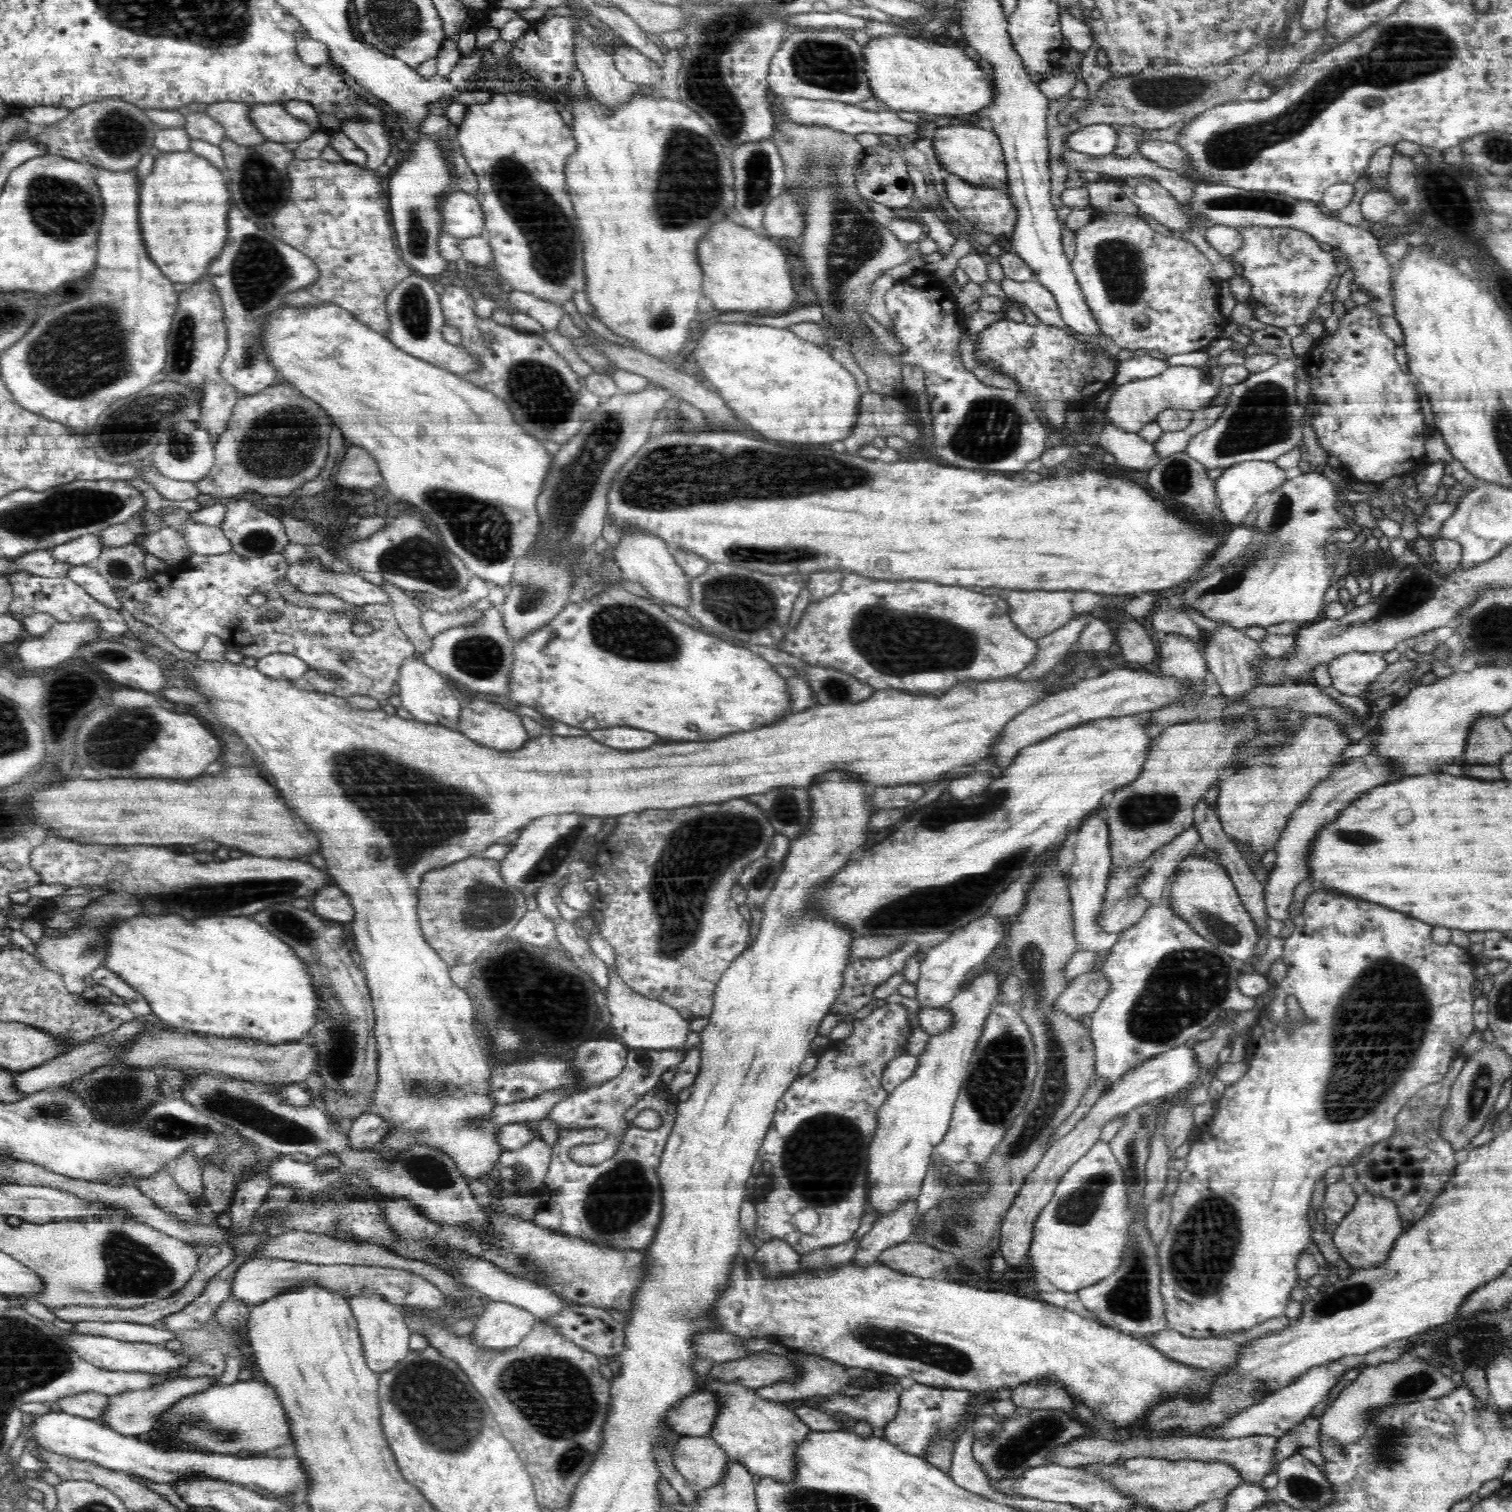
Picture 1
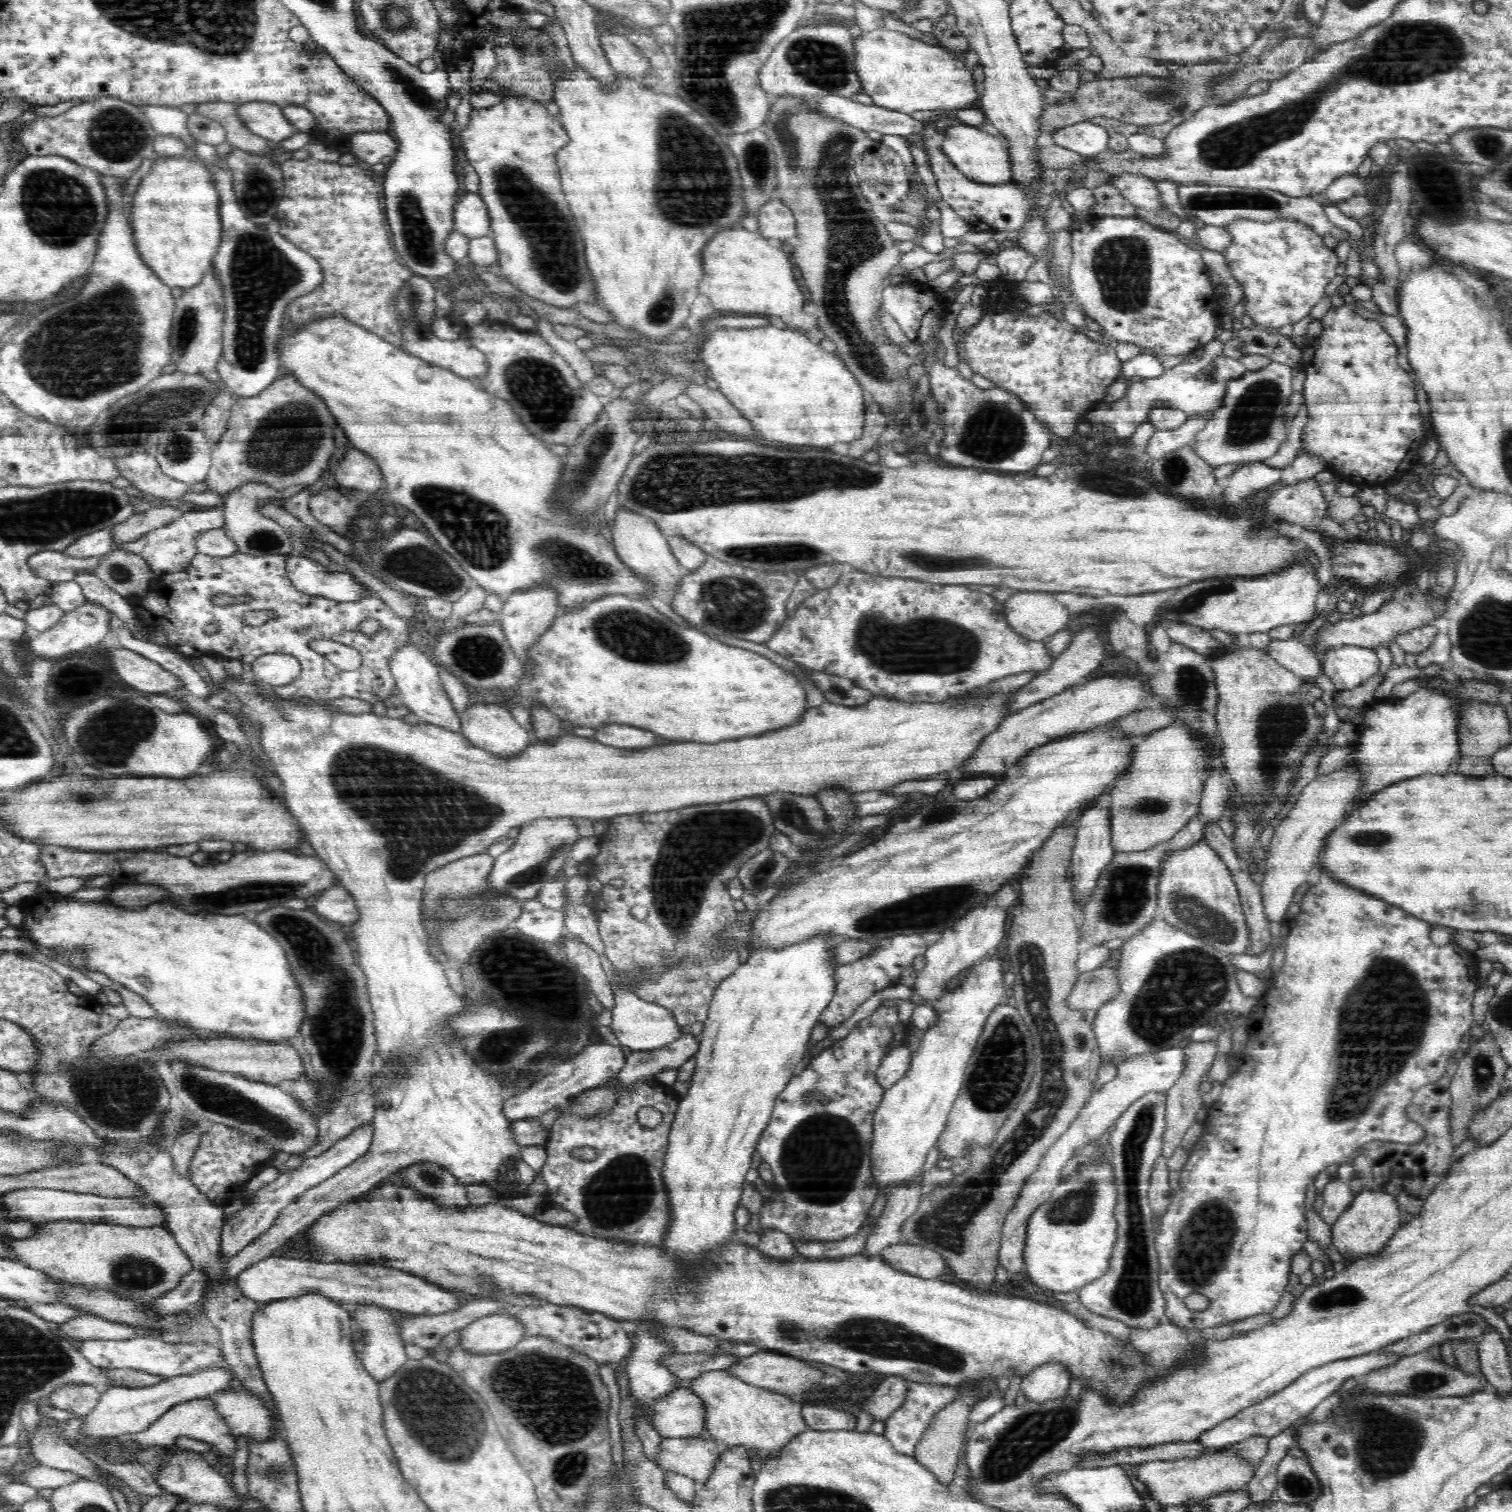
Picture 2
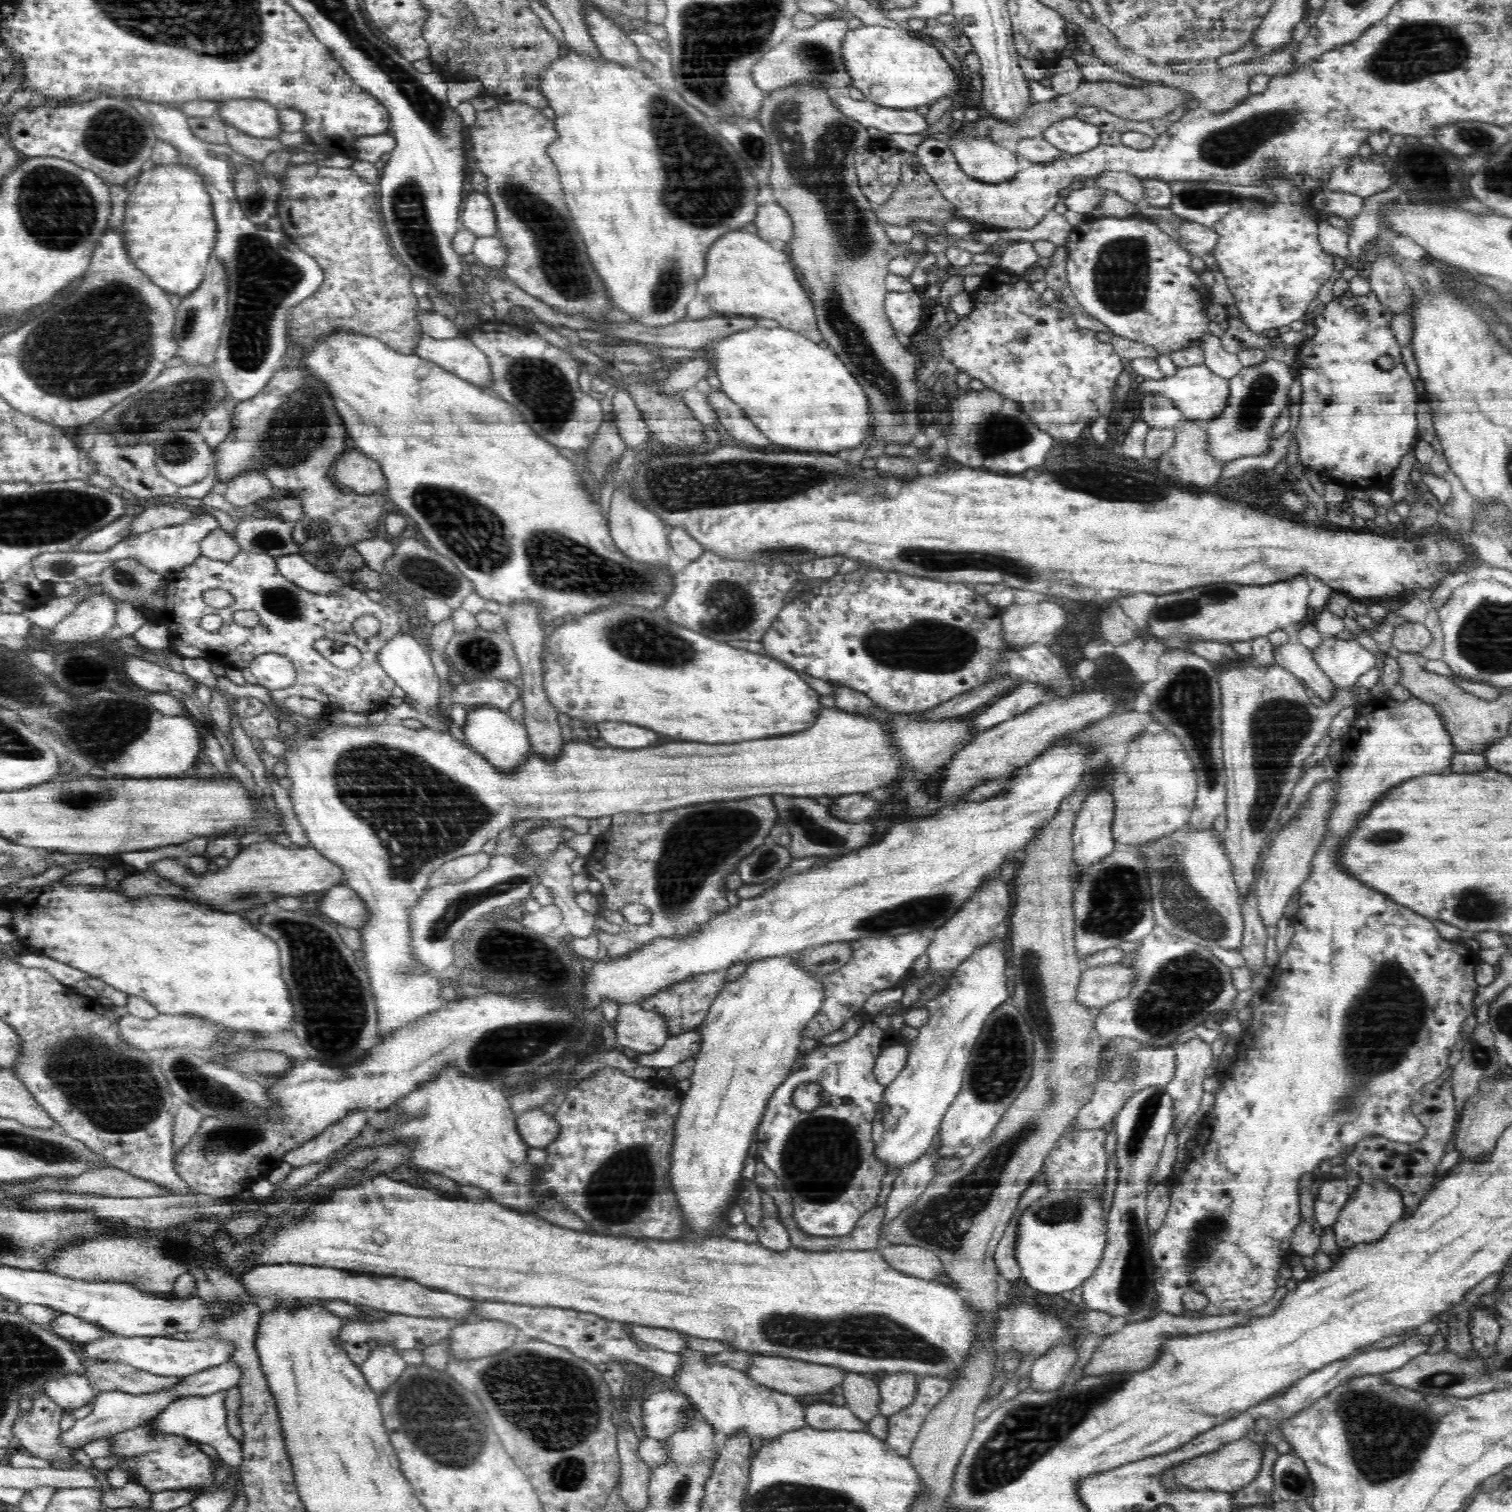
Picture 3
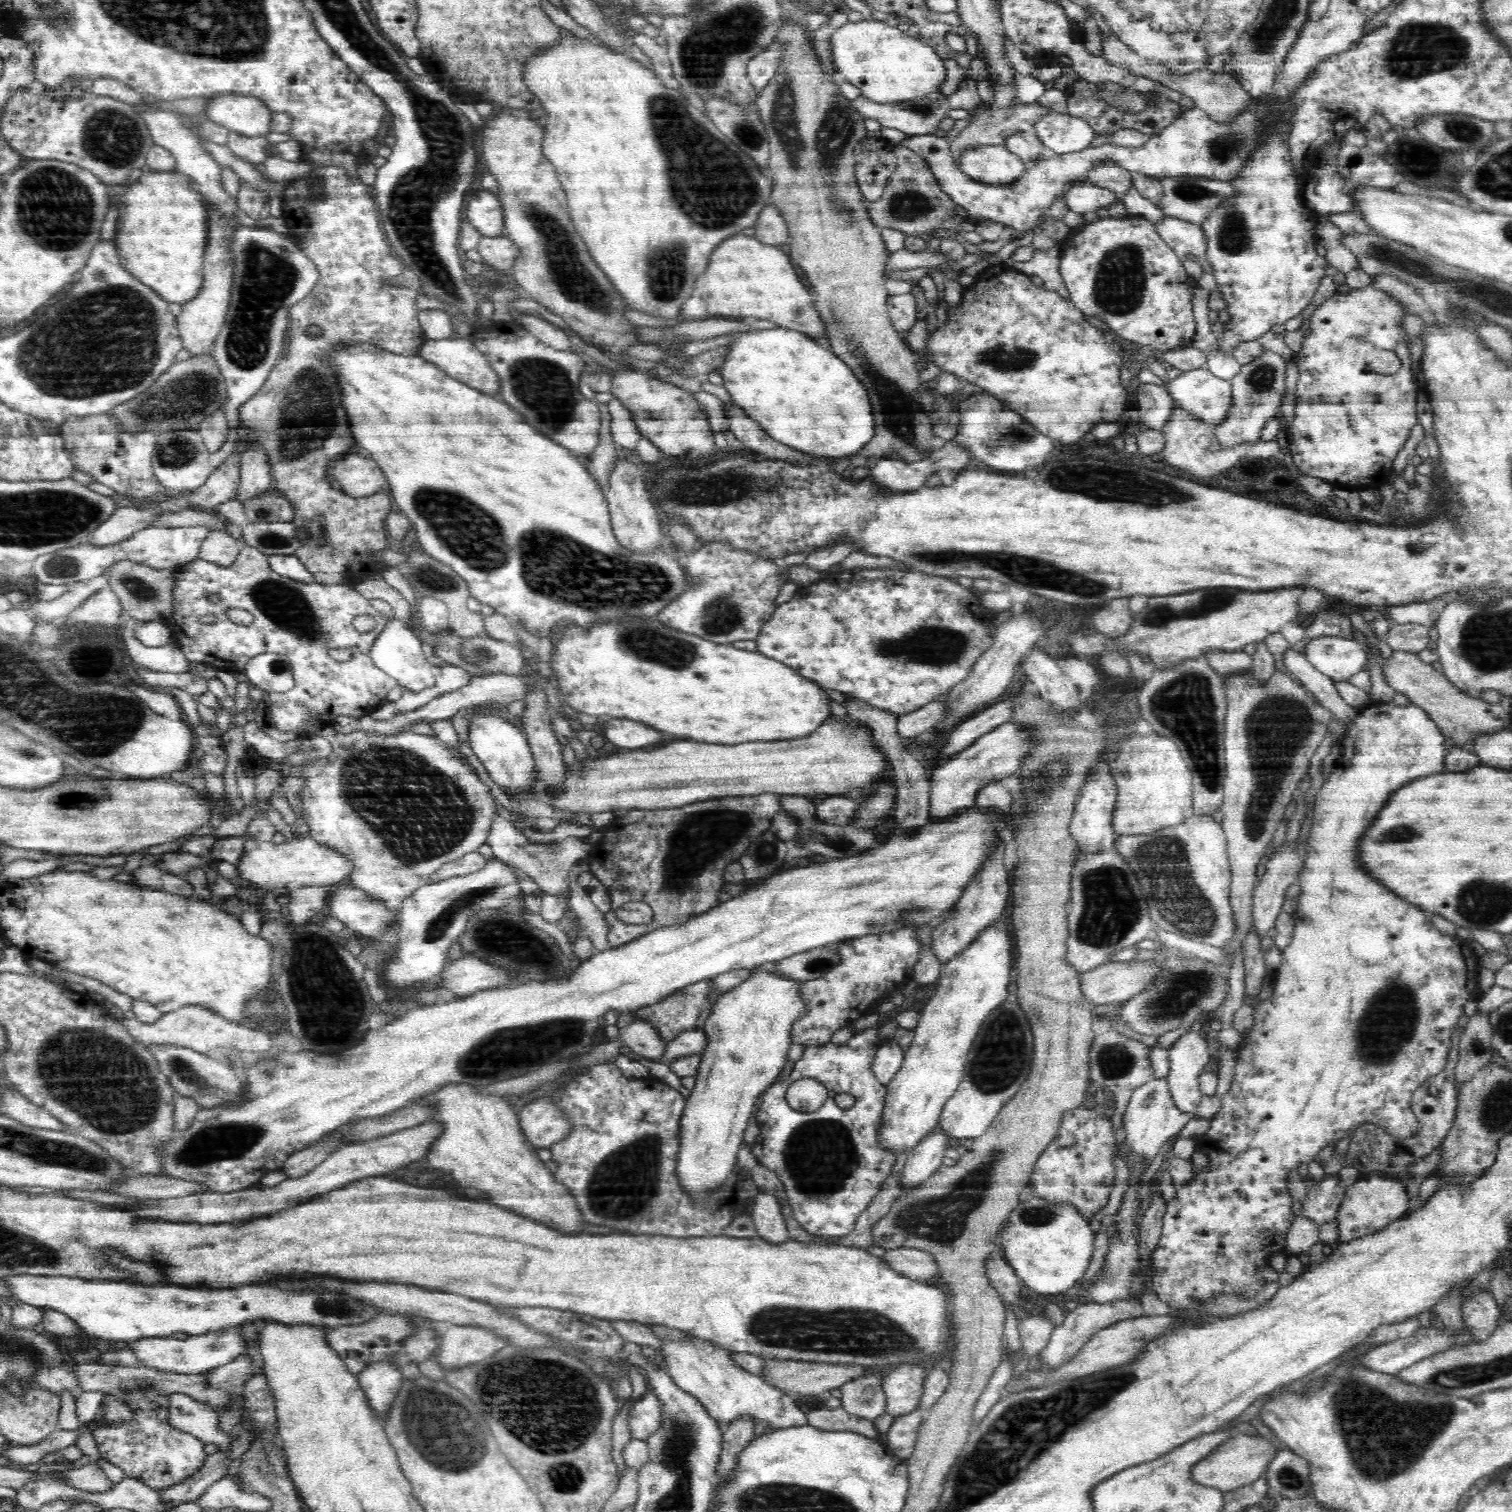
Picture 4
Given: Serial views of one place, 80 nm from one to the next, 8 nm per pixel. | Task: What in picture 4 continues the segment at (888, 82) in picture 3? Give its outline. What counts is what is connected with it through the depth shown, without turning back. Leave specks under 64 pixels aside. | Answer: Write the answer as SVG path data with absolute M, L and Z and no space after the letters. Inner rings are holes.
M848 22L835 31L830 43L840 79L848 80L860 88L862 95L880 104L937 95L946 80L943 59L931 46L884 22Z

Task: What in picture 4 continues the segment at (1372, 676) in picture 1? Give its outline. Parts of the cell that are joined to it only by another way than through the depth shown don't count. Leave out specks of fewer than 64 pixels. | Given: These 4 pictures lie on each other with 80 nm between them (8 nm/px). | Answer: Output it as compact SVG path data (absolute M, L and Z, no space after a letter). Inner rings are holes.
M1344 636L1312 638L1305 646L1304 656L1316 670L1336 682L1349 682L1368 662L1366 648Z

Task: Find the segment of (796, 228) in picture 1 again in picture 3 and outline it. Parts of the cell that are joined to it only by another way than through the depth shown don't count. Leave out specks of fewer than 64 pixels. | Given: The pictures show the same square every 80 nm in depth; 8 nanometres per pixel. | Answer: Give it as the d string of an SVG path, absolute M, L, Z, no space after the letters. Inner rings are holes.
M768 203L757 208L755 222L757 232L762 240L792 240L793 224L788 211L778 203Z

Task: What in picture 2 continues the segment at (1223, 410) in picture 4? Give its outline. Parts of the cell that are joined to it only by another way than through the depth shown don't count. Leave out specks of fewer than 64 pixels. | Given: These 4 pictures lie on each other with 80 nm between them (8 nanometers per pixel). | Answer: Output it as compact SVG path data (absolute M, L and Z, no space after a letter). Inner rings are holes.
M1214 339L1204 346L1204 354L1194 362L1181 362L1173 368L1165 369L1162 376L1158 378L1145 378L1138 382L1130 383L1123 398L1120 398L1108 405L1100 406L1098 410L1088 413L1087 422L1091 424L1102 423L1110 426L1116 437L1127 439L1136 432L1136 428L1142 422L1150 418L1150 410L1158 402L1160 406L1168 408L1177 408L1184 411L1186 415L1204 414L1205 412L1214 412L1219 406L1222 406L1224 395L1226 394L1227 381L1220 379L1210 369L1212 361L1223 354L1224 343Z

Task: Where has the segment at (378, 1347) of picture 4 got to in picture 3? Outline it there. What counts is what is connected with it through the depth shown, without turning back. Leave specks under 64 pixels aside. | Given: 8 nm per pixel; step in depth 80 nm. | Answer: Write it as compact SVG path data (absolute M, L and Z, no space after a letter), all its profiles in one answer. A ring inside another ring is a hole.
M390 1313L379 1321L369 1323L346 1322L342 1332L338 1334L338 1343L340 1343L340 1347L344 1347L352 1362L359 1366L362 1361L365 1361L365 1358L368 1358L374 1347L392 1345L400 1352L420 1350L422 1346L429 1347L439 1343L442 1339L446 1339L454 1326L466 1322L468 1322L466 1319L429 1319Z

